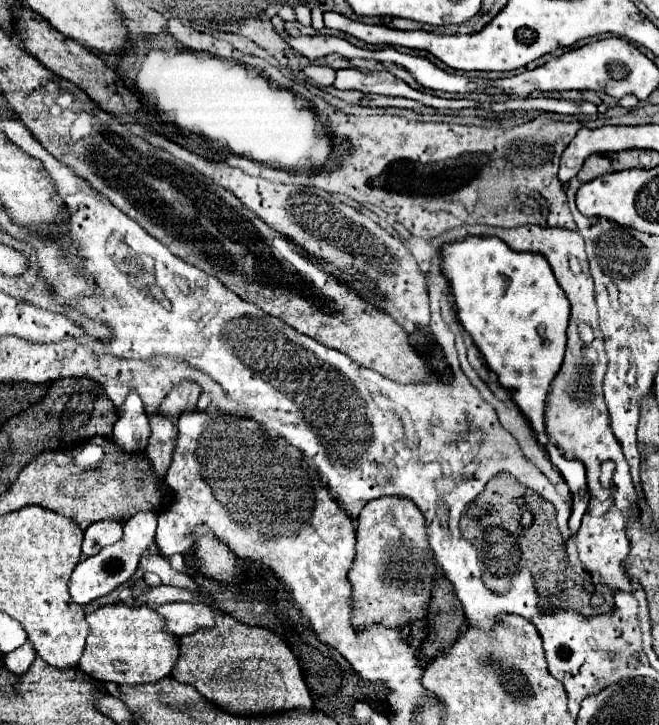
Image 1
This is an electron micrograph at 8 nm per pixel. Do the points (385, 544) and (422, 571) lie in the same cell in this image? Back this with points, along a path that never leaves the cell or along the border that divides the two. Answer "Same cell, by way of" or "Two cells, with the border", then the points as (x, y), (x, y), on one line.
Same cell, by way of (403, 554)

